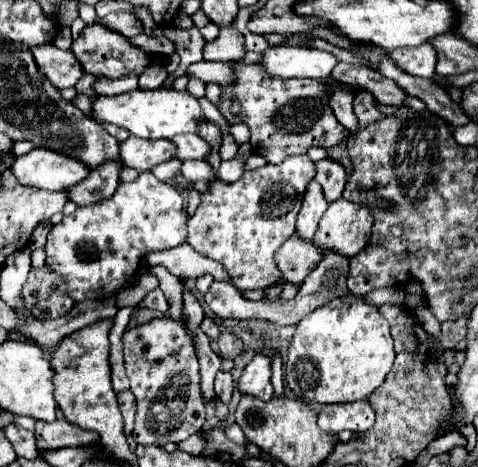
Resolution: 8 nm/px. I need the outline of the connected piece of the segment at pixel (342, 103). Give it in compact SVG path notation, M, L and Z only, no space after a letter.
M334 90L330 94L330 102L328 102L332 106L338 122L348 128L350 136L354 136L358 132L358 118L352 112L352 100L354 100L354 94L348 94L348 90Z

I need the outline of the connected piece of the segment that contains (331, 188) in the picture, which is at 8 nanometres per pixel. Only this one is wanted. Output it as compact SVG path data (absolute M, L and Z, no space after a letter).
M318 160L314 180L324 188L324 196L328 202L342 196L346 184L346 170L336 160Z

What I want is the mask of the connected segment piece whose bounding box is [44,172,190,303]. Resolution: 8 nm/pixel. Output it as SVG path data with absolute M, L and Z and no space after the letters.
M142 172L134 182L120 182L112 198L102 202L80 206L74 214L64 216L60 224L52 226L46 240L46 268L62 276L66 282L66 292L74 302L82 300L102 300L116 296L130 288L138 276L138 266L148 254L180 246L188 240L188 220L190 214L184 210L184 200L180 192L166 182L158 182L152 172Z

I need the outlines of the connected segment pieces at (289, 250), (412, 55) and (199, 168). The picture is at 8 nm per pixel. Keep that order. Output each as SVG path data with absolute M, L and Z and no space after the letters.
M292 234L276 252L276 264L280 266L284 280L296 284L300 284L322 258L322 250L314 246L312 240L304 240L298 234Z
M424 44L418 48L400 48L392 50L390 56L394 62L408 74L422 76L422 78L434 78L434 66L436 66L436 50L432 44Z
M188 160L182 164L182 176L190 182L214 178L214 170L206 160Z

